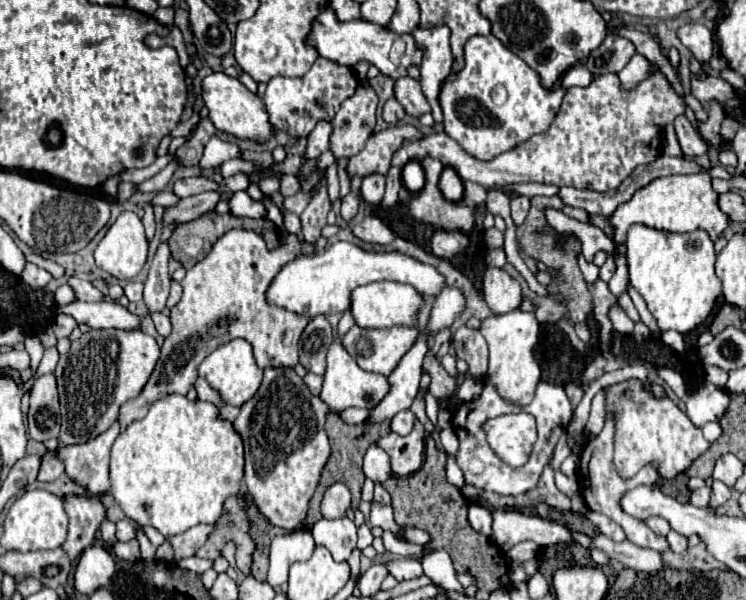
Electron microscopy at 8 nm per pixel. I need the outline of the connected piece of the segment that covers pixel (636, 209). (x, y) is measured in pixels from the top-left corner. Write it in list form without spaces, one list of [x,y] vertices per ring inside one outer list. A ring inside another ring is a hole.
[[[706,172],[692,176],[664,176],[652,180],[648,186],[638,190],[630,202],[616,208],[612,214],[612,224],[616,228],[616,240],[624,242],[626,230],[632,224],[646,224],[656,230],[668,232],[694,232],[702,228],[712,240],[718,240],[722,232],[730,226],[730,218],[718,208],[718,192],[712,188],[712,178]]]

